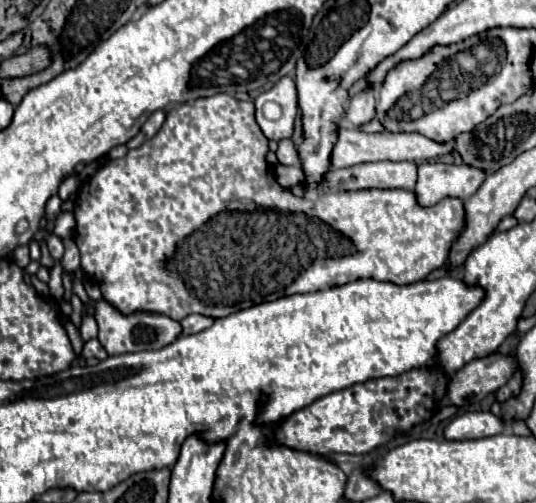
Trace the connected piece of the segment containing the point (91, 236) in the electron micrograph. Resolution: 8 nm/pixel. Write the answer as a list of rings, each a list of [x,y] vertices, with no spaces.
[[[219,93],[213,97],[201,97],[191,103],[173,105],[167,109],[167,119],[153,139],[145,141],[137,149],[131,149],[121,159],[107,161],[93,177],[89,177],[87,181],[81,183],[81,187],[77,191],[77,199],[75,199],[75,219],[77,219],[75,243],[81,251],[81,269],[99,283],[103,297],[111,305],[115,305],[121,313],[159,311],[177,321],[181,321],[185,315],[201,313],[201,315],[211,315],[217,319],[217,317],[225,317],[235,311],[241,311],[243,307],[249,307],[249,305],[259,305],[259,303],[273,301],[273,299],[279,299],[285,295],[329,289],[329,287],[345,285],[345,283],[357,281],[357,279],[377,279],[377,281],[389,281],[395,285],[409,285],[413,281],[425,279],[431,271],[435,271],[447,263],[453,241],[457,241],[459,233],[463,233],[463,229],[467,225],[463,201],[459,201],[457,197],[445,197],[443,201],[439,201],[431,207],[423,207],[417,203],[415,193],[411,193],[407,189],[331,191],[319,187],[309,191],[304,197],[297,197],[289,191],[283,191],[281,185],[275,181],[275,173],[265,161],[265,155],[269,151],[269,141],[263,135],[263,131],[259,129],[259,125],[255,123],[253,113],[255,113],[253,101],[240,101],[231,95],[225,95],[225,93]]]

